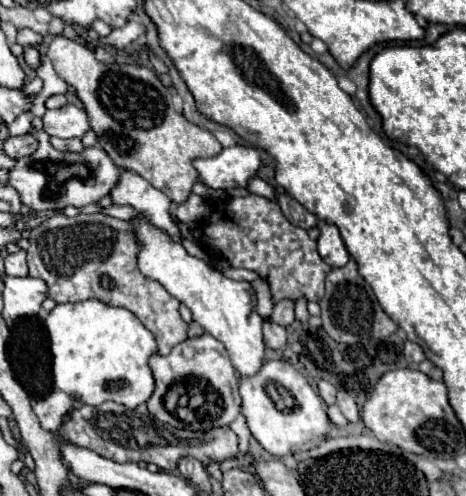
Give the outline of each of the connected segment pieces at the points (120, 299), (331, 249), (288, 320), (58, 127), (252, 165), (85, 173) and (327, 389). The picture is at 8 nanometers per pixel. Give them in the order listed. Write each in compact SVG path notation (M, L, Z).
M62 212L48 218L44 224L32 230L30 248L28 248L28 268L30 276L42 278L48 284L48 298L56 302L82 302L88 298L104 300L112 306L122 306L134 312L140 322L154 334L158 342L158 354L168 356L170 350L187 339L188 325L181 318L180 302L170 296L158 282L152 282L140 274L136 268L136 242L128 234L128 222L104 216L104 214L78 214L74 218L66 218Z
M326 222L320 224L318 252L322 260L332 268L340 268L350 260L350 254L342 242L342 236L334 224L326 224Z
M280 300L276 302L276 308L270 316L272 322L278 322L282 326L288 326L294 322L294 302L292 300Z
M66 104L58 110L46 110L44 130L58 138L82 138L90 130L90 120L84 108Z
M232 146L224 148L214 158L194 160L194 168L200 174L200 180L210 188L246 188L250 178L258 174L264 166L266 152L254 146Z
M32 130L32 136L36 136L40 146L32 156L18 160L16 168L8 172L8 184L18 190L22 202L34 212L46 208L62 210L66 206L84 208L94 204L112 190L122 172L116 164L112 164L110 156L102 148L84 148L82 154L60 152L50 144L44 130Z
M320 380L318 382L318 392L320 392L320 396L322 396L322 400L328 404L328 406L332 406L332 404L336 404L336 388L330 384L330 382L326 382L326 380Z

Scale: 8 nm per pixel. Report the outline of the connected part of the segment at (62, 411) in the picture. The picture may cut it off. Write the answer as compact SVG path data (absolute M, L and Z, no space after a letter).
M58 390L58 392L52 392L50 396L38 400L34 404L34 412L44 430L58 430L60 424L64 422L64 418L68 418L74 412L74 408L78 408L80 404L82 404L80 398Z

